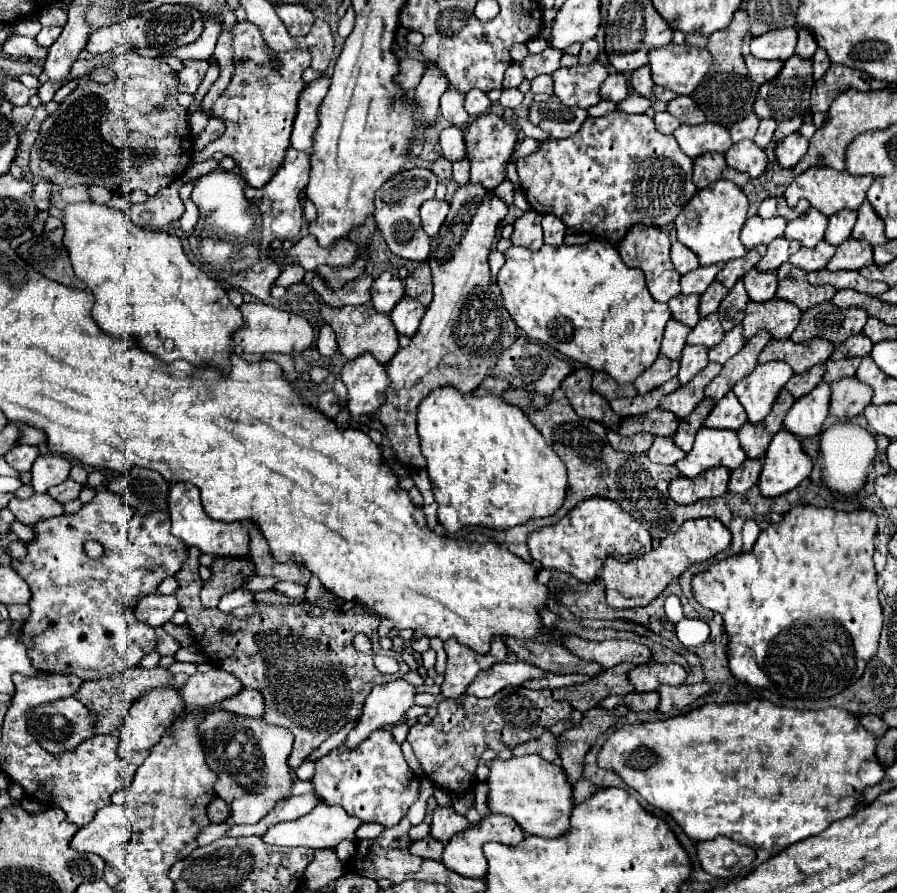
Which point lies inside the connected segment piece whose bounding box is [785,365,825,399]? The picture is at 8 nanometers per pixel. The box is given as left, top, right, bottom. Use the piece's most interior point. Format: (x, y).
(799, 385)

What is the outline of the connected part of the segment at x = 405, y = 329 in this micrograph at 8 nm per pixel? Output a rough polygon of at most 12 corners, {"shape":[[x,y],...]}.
{"shape":[[403,297],[389,317],[399,335],[413,337],[425,307]]}

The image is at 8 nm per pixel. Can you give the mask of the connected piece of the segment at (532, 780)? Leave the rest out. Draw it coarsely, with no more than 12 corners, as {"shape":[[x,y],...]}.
{"shape":[[539,755],[487,763],[487,807],[525,835],[569,829],[571,783]]}

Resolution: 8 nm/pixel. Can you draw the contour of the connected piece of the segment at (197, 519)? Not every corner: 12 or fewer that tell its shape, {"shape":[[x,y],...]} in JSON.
{"shape":[[191,483],[169,489],[171,533],[217,557],[247,557],[249,529],[211,519]]}

